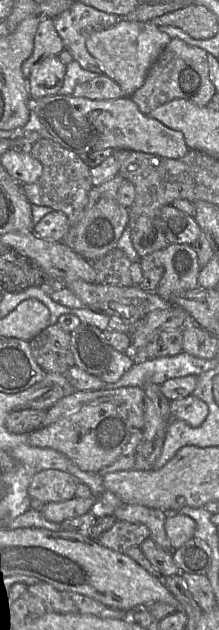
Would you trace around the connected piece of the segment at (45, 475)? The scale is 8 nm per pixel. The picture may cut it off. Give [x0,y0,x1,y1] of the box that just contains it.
[29,470,82,503]

